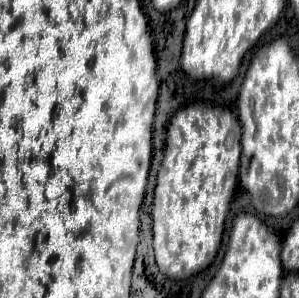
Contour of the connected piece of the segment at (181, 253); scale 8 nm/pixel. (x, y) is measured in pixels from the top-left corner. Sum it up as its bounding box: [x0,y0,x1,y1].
[153,106,241,280]

